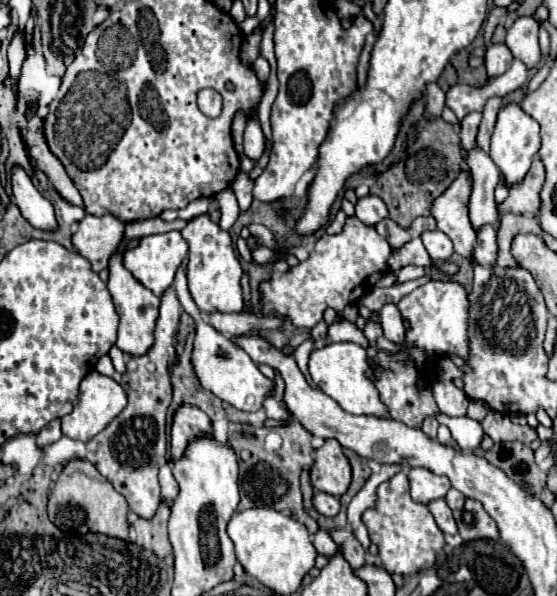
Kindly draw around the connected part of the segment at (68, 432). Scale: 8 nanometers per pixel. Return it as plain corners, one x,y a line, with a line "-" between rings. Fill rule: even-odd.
91,371
83,381
81,381
81,389
79,389
79,397
77,403
73,407
73,411
65,417
61,417
61,431
65,437
75,439
75,441
91,441
97,433
101,433
127,405
127,395
121,389
121,385
117,381
113,381
111,377
99,375
97,371

